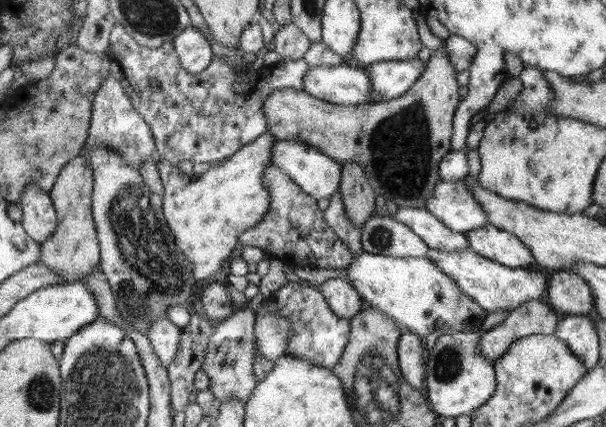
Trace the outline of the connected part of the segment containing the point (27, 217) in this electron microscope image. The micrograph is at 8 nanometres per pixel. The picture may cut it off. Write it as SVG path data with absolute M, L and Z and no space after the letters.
M31 184L21 193L19 206L23 211L21 224L35 242L43 244L57 226L56 210L48 192Z

